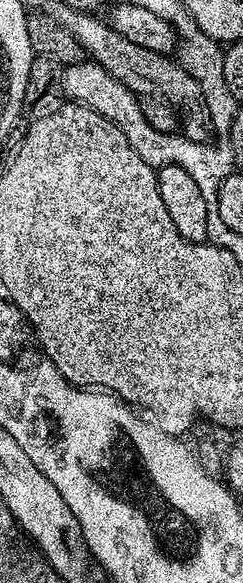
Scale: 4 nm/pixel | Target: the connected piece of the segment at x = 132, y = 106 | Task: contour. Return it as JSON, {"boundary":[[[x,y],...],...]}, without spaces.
{"boundary":[[[91,60],[76,62],[72,66],[65,66],[62,70],[62,87],[64,86],[69,99],[79,102],[106,116],[112,123],[126,136],[130,146],[142,156],[142,160],[148,166],[159,168],[161,166],[177,166],[186,168],[190,172],[191,178],[200,183],[200,178],[196,178],[196,162],[204,162],[204,154],[196,154],[196,150],[202,149],[205,143],[192,142],[189,138],[181,136],[179,133],[166,134],[160,129],[150,125],[149,120],[144,116],[144,112],[133,93],[135,91],[120,81],[114,80],[101,66]]]}

